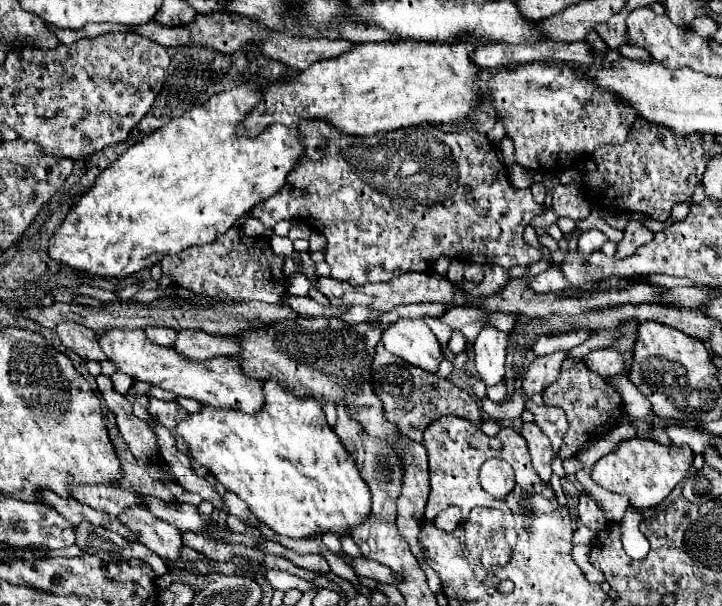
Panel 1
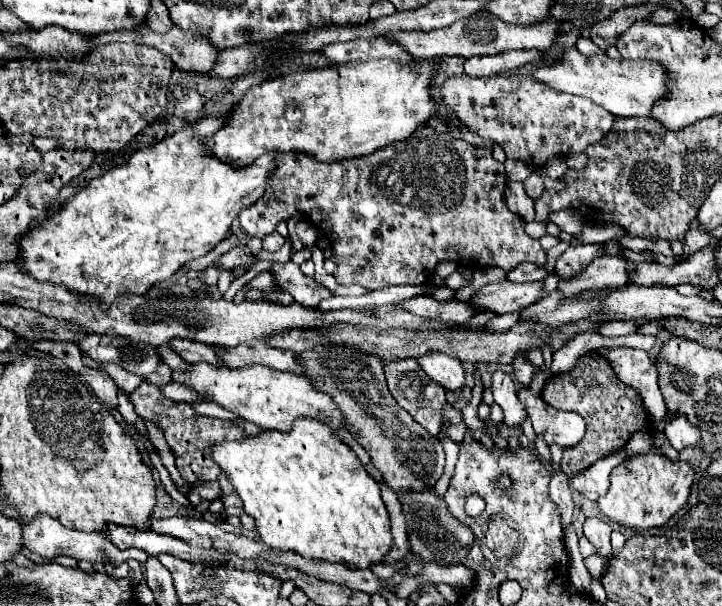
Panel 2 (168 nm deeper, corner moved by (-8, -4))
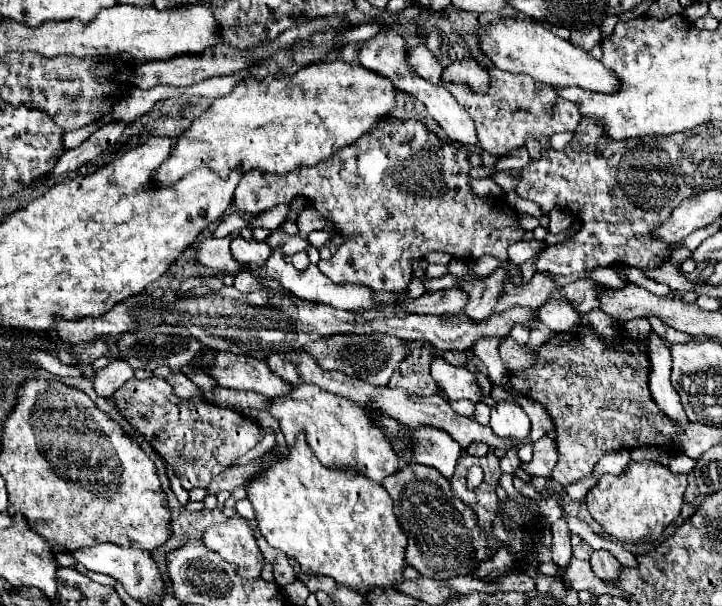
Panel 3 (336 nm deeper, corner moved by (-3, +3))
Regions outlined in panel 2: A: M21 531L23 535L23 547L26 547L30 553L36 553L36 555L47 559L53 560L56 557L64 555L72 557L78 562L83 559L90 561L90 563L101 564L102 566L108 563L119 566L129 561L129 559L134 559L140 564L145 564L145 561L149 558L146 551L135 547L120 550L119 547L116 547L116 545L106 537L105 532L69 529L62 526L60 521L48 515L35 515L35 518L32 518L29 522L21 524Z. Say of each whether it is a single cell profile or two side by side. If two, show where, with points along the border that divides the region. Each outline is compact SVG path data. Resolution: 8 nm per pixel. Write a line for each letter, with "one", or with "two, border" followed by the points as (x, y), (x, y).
A: one

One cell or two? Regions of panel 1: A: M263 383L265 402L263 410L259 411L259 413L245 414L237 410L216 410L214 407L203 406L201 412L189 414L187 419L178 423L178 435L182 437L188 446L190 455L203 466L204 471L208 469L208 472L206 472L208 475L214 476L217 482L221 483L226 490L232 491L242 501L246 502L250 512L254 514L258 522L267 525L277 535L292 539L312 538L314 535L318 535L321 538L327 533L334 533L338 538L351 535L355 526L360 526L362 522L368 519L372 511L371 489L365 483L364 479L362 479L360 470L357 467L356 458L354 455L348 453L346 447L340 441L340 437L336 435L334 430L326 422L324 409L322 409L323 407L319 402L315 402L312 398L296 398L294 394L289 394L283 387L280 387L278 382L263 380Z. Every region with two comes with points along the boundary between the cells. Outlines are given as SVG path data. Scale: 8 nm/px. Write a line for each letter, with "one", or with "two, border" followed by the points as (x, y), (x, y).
A: one

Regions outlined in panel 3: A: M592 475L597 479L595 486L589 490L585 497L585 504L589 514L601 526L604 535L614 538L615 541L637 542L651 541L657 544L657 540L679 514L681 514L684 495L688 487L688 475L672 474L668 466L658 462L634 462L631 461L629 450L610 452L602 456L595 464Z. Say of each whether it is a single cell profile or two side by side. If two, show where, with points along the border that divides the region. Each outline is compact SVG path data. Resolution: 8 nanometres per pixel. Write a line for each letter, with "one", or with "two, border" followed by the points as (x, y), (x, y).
A: two, border (632, 461), (620, 473), (603, 473), (597, 480)

